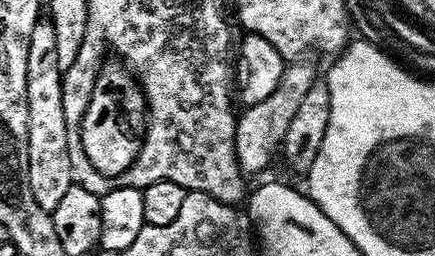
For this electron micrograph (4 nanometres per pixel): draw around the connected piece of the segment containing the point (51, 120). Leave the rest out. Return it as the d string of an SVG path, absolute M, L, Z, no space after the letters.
M40 17L30 33L30 49L26 57L26 101L28 102L28 184L34 201L46 212L54 212L62 197L73 184L70 169L70 149L66 149L66 116L62 114L62 81L58 69L58 52L54 45L54 25L51 19Z

